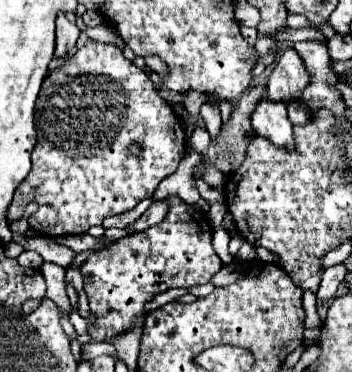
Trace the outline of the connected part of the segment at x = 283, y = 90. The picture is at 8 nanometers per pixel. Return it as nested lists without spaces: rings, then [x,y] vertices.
[[[286,50],[272,66],[272,74],[266,84],[266,98],[272,102],[292,102],[308,86],[310,78],[304,70],[302,58],[296,50]]]

